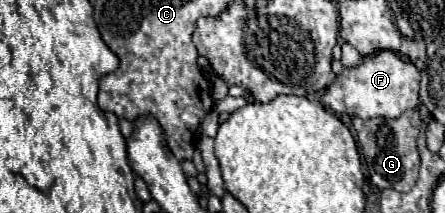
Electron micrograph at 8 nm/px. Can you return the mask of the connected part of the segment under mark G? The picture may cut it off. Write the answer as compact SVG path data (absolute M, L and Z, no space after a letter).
M419 108L405 110L399 118L387 120L387 118L369 118L363 120L359 116L351 116L353 128L357 132L357 142L361 146L361 152L365 156L367 168L369 168L369 178L379 190L393 188L397 192L409 192L419 174L421 158L417 150L417 138L419 138L419 128L421 128L421 118L419 118Z

